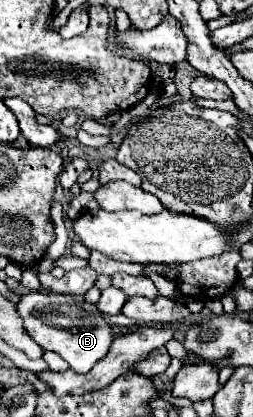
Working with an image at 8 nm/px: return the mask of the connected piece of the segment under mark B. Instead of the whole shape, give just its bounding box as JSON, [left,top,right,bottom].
[17,292,115,374]

